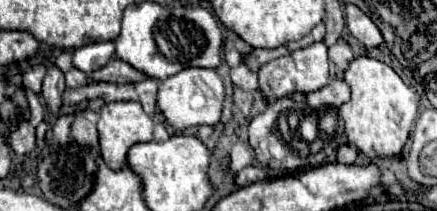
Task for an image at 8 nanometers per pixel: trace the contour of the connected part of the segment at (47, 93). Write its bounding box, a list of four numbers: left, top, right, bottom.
[42,67,64,113]

